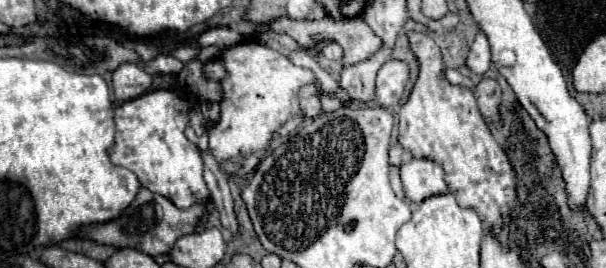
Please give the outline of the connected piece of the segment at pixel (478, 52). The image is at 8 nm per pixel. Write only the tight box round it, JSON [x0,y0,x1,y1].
[466,31,490,75]

